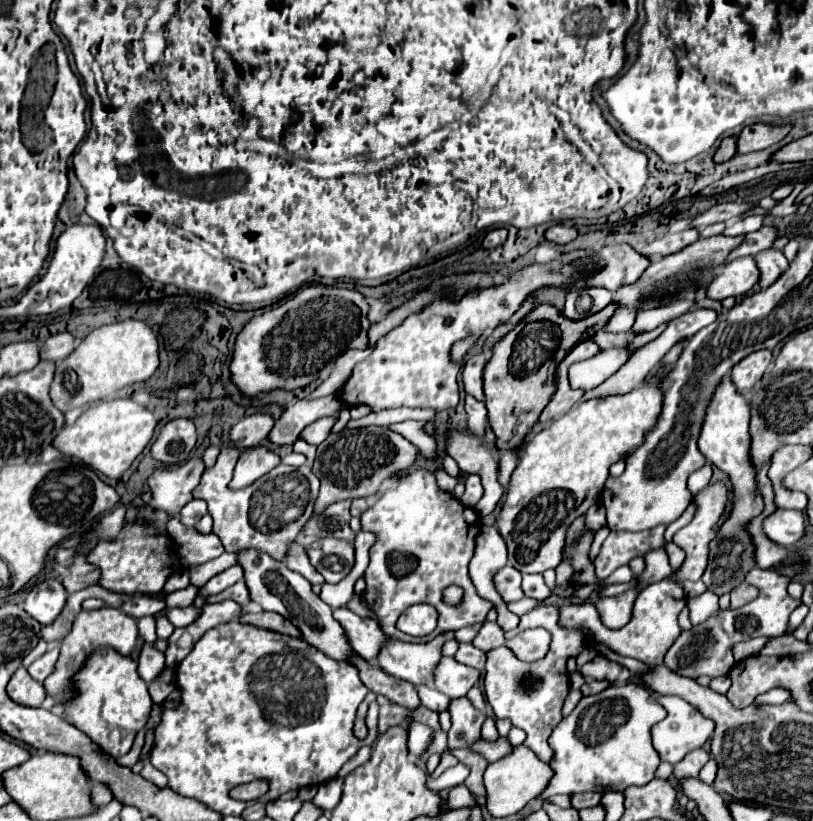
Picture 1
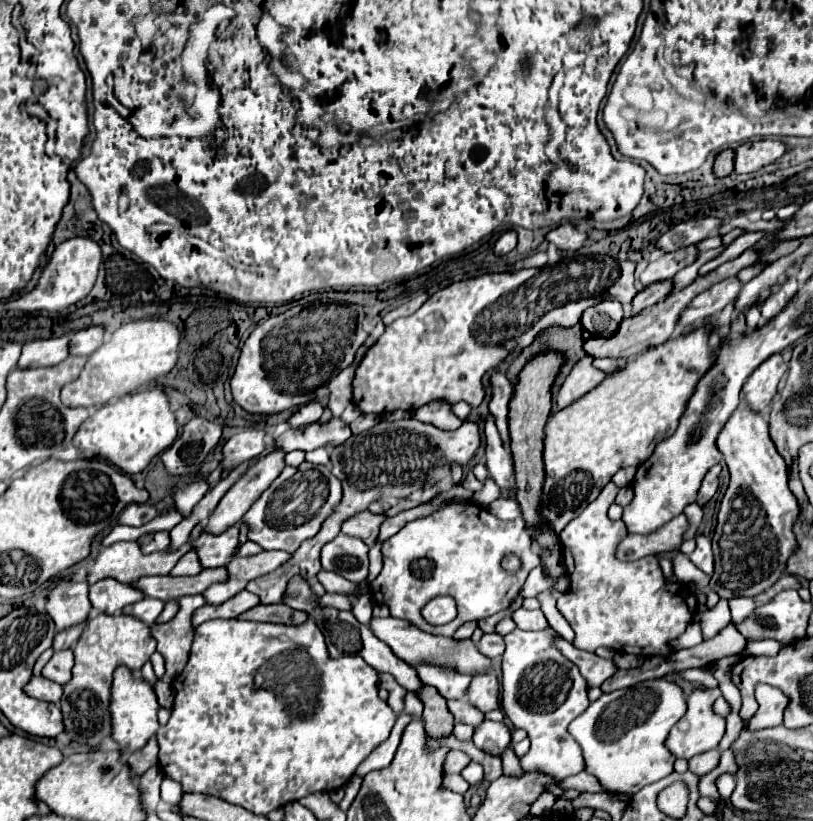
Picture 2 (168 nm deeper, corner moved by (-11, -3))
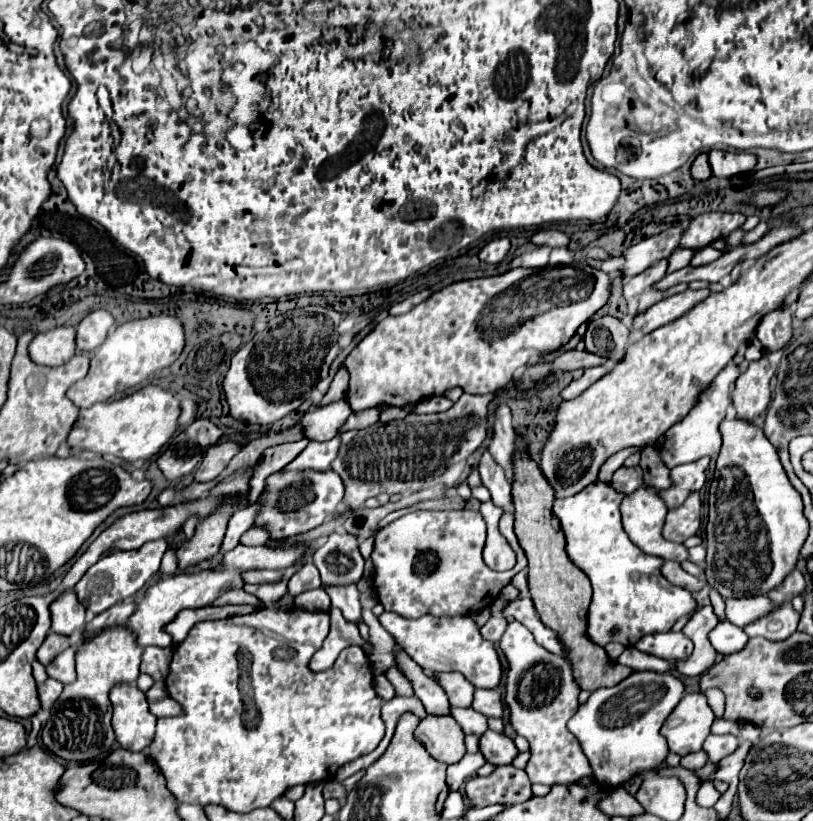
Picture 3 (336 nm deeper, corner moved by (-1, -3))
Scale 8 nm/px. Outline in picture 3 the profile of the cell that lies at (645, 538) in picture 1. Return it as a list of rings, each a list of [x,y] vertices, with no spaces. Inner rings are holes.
[[[691,492],[689,500],[679,510],[667,514],[663,536],[671,542],[685,542],[701,526],[701,500],[699,492]]]

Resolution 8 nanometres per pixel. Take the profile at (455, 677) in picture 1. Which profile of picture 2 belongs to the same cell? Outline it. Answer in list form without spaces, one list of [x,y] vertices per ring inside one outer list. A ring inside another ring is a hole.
[[[495,672],[475,674],[467,688],[467,698],[483,714],[499,708],[499,682],[497,682]]]

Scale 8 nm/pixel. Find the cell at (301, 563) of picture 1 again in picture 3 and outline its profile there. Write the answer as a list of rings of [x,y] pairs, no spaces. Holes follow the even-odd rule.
[[[347,584],[345,588],[325,588],[331,596],[331,604],[343,612],[349,622],[361,620],[361,602],[359,590],[355,584]]]

